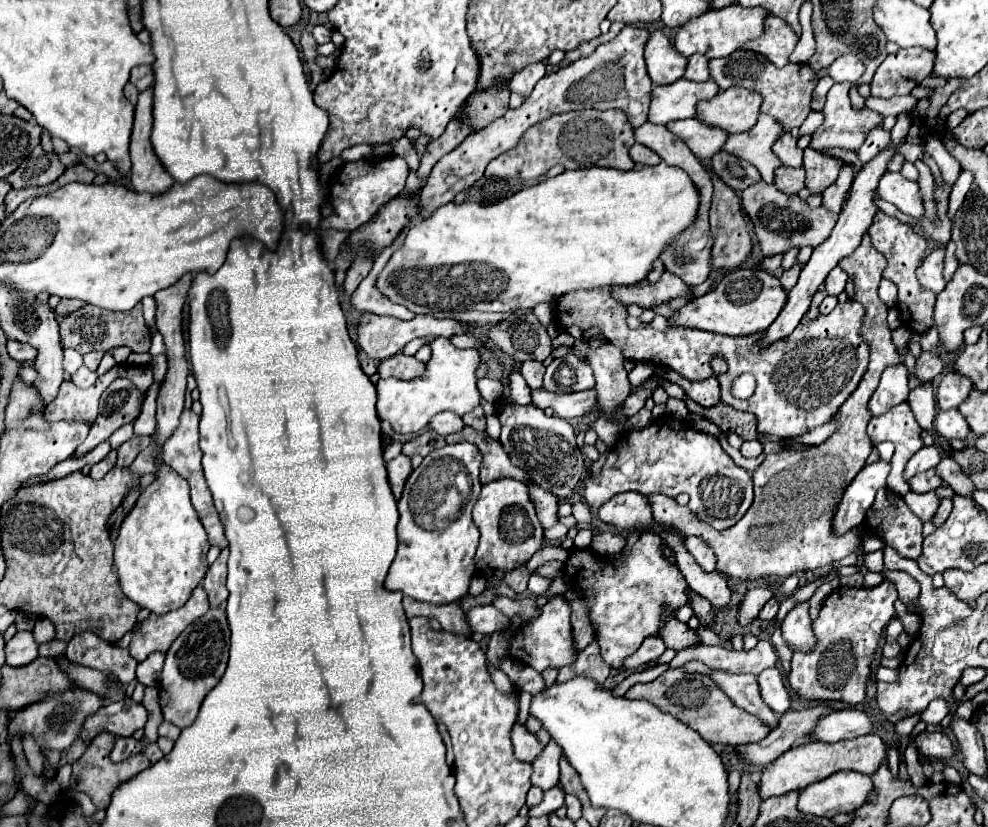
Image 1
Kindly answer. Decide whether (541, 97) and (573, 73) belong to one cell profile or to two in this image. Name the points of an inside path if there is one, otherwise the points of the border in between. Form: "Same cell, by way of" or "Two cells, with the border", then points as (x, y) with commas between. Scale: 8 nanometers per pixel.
Same cell, by way of (557, 92)

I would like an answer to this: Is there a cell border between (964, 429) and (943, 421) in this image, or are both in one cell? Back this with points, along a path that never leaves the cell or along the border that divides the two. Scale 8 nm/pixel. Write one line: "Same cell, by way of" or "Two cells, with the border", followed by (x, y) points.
Same cell, by way of (953, 427), (943, 427)

